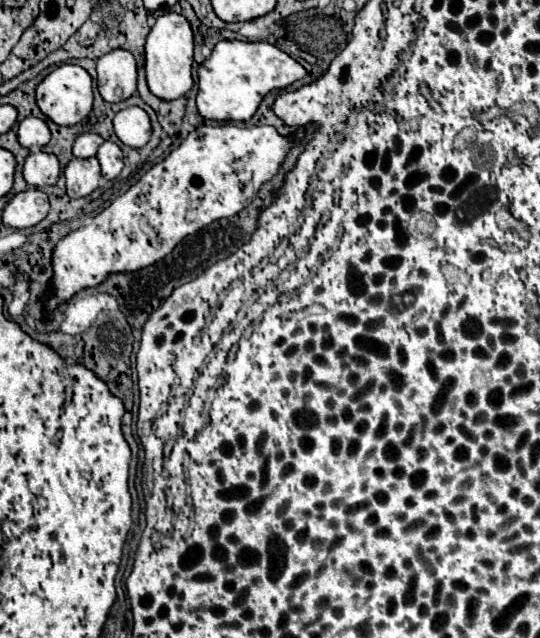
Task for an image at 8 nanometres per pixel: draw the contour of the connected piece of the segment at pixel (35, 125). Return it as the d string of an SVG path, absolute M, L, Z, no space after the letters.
M26 117L18 123L18 141L22 147L44 147L50 141L50 131L42 119Z

